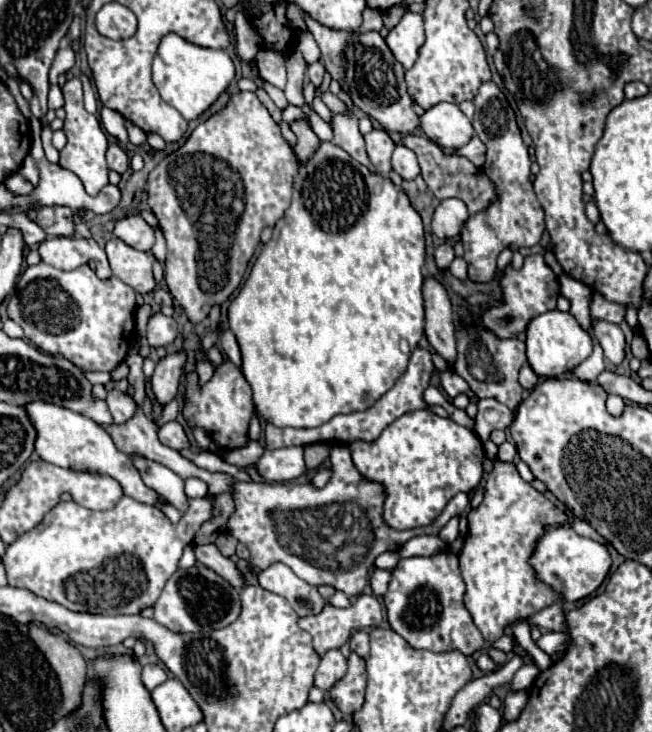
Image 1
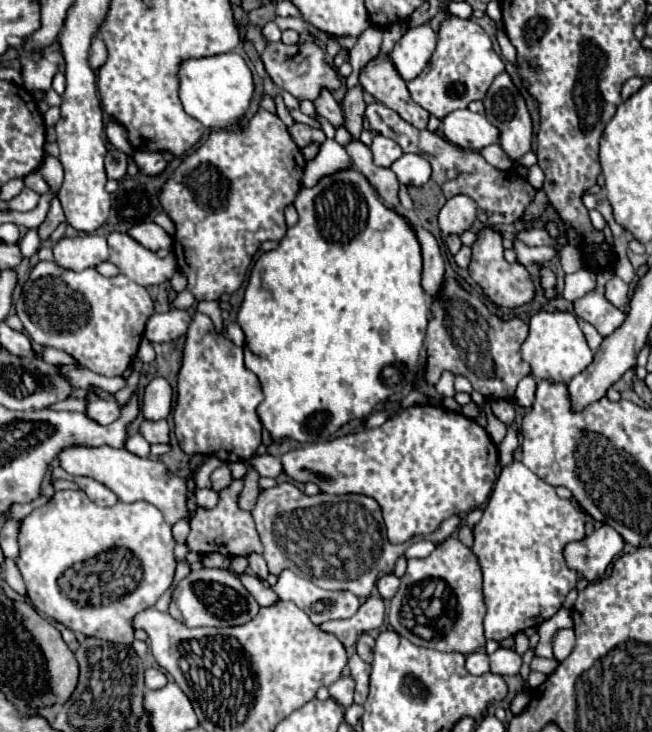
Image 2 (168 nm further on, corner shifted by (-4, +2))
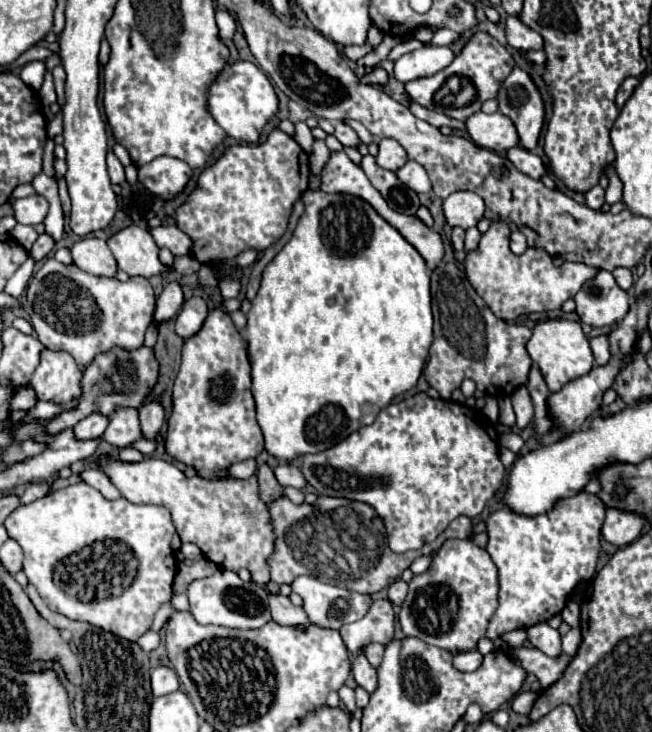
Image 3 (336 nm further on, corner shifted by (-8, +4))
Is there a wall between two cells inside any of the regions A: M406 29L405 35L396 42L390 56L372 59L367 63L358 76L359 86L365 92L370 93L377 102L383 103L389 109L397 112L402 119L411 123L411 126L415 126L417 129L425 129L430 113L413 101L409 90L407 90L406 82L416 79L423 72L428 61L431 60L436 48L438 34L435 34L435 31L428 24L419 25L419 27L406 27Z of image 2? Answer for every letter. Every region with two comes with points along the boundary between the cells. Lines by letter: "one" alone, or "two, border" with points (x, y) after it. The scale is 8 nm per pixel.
A: two, border (390, 56), (390, 62), (395, 70), (406, 81)

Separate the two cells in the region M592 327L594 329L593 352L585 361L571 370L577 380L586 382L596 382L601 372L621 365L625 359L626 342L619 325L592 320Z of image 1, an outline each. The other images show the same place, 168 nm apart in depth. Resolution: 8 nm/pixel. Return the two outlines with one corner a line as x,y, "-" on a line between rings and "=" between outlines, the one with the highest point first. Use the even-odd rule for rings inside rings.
592,320
594,329
593,339
598,340
603,348
606,362
611,367
621,365
625,359
625,337
619,325
607,321
=
593,339
593,342
593,352
591,352
591,355
589,355
585,361
582,361
580,365
577,365
577,367
571,370
571,373
575,375
577,380
596,382
597,376
611,367
610,364
606,362
601,344
598,343
596,339

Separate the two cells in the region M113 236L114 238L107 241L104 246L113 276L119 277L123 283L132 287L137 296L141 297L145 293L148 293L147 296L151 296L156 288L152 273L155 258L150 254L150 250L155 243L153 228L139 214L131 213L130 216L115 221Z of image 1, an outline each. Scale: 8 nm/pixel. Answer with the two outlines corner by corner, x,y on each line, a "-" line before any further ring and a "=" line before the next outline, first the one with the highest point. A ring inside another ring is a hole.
134,213
115,221
113,236
138,251
150,252
155,243
153,228
=
119,238
107,241
104,246
113,276
132,287
137,296
151,296
156,288
152,265
155,261
150,252
138,251

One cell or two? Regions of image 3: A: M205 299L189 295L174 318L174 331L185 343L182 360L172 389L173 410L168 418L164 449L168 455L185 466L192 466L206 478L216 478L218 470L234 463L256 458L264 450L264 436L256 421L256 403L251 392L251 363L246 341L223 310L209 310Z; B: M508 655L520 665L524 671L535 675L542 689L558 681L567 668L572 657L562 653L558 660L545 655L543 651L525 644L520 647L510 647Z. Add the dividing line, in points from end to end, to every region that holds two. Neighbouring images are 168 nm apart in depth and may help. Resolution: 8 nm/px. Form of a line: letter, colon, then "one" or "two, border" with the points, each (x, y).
A: two, border (210, 310), (198, 330), (184, 339)
B: one

